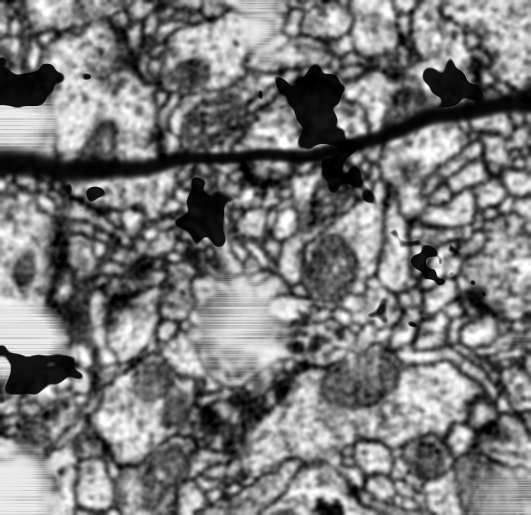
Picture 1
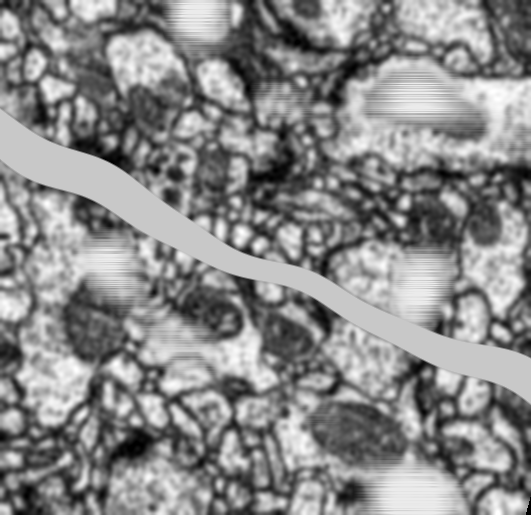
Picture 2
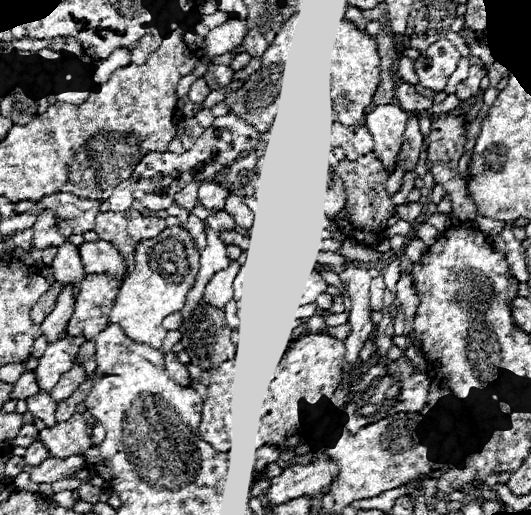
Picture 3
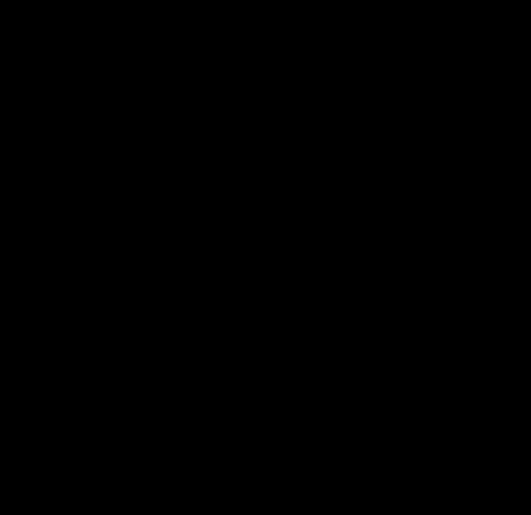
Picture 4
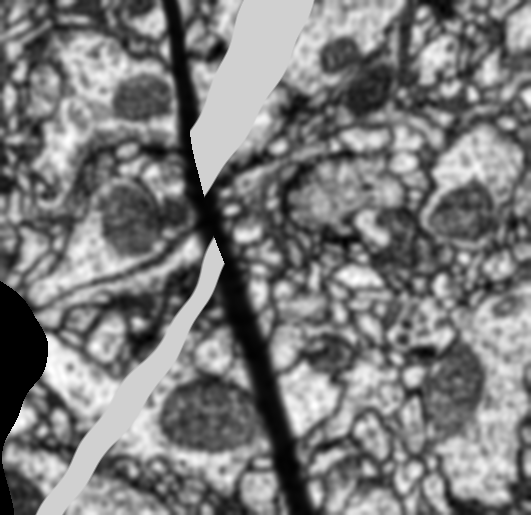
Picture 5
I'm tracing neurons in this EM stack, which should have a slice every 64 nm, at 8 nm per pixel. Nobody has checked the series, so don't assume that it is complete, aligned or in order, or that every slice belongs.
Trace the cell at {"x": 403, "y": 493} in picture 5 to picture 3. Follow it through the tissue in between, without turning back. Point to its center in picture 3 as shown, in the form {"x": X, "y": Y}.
{"x": 45, "y": 234}

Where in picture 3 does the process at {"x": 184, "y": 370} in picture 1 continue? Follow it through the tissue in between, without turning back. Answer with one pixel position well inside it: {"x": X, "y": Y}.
{"x": 340, "y": 136}

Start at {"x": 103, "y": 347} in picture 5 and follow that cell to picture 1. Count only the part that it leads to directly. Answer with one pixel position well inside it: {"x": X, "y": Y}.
{"x": 283, "y": 51}

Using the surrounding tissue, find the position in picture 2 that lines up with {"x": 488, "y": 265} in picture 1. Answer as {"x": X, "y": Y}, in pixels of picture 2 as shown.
{"x": 170, "y": 466}

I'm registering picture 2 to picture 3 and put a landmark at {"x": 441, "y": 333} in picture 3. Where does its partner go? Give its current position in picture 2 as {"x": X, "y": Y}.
{"x": 420, "y": 149}

